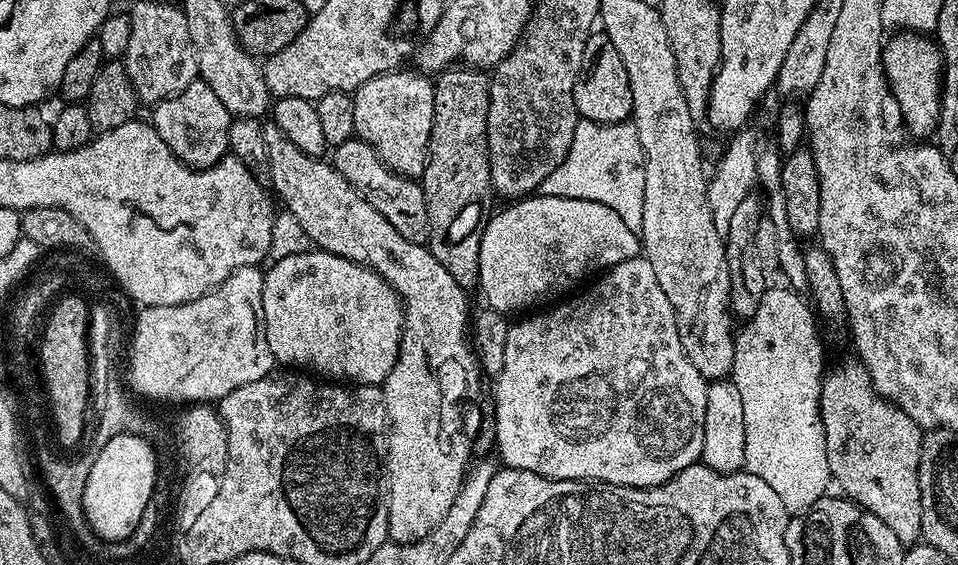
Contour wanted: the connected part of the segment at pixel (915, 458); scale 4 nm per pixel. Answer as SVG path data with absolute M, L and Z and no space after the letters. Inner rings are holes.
M853 362L853 364L840 364L837 368L829 367L826 375L820 382L820 421L822 422L822 430L826 438L826 462L828 463L829 477L841 488L843 495L852 503L857 504L859 508L864 508L870 514L874 514L874 518L878 518L878 522L882 522L894 533L894 538L898 538L898 542L905 546L911 546L921 539L920 527L922 526L922 494L919 492L919 454L920 448L923 446L923 435L920 427L907 416L897 404L892 404L889 400L876 393L876 387L872 384L870 374L864 368L863 364Z

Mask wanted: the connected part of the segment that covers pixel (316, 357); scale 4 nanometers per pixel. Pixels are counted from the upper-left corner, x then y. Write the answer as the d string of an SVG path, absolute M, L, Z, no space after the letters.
M311 251L292 252L264 272L262 323L273 361L332 382L383 385L390 370L394 370L404 329L404 305L400 296L374 270L338 254Z

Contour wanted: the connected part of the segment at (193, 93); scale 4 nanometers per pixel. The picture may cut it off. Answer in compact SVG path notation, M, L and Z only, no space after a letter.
M194 79L190 86L177 93L158 101L151 109L150 123L156 132L170 146L170 150L183 164L190 168L210 168L220 163L221 156L229 151L228 127L233 117L222 106L222 101L214 90L202 79Z

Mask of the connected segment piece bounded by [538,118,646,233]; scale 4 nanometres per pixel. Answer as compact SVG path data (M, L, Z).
M577 119L574 130L574 142L566 158L542 182L539 195L554 198L582 198L590 202L602 202L610 206L630 226L630 230L639 233L642 226L642 198L646 198L646 170L644 169L644 151L638 138L635 123L599 124L593 120Z

